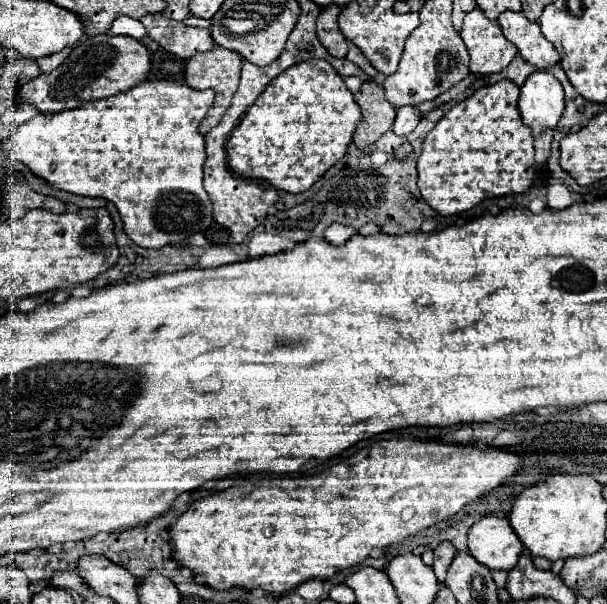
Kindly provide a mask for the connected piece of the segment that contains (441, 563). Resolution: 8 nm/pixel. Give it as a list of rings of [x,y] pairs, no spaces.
[[[449,541],[439,543],[439,545],[437,545],[437,549],[435,549],[433,571],[435,571],[435,575],[437,575],[437,579],[439,579],[441,583],[445,581],[445,571],[447,571],[447,567],[451,565],[451,561],[453,561],[455,553],[457,553],[457,549],[455,549]]]

